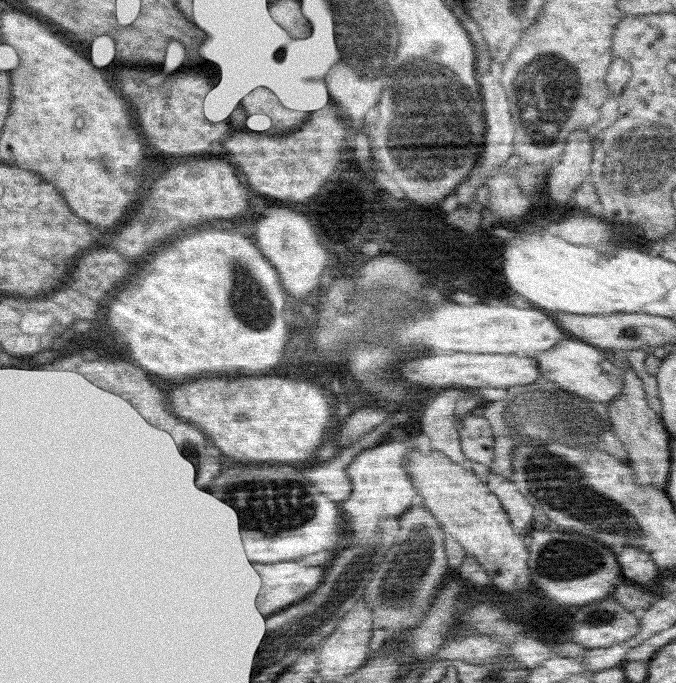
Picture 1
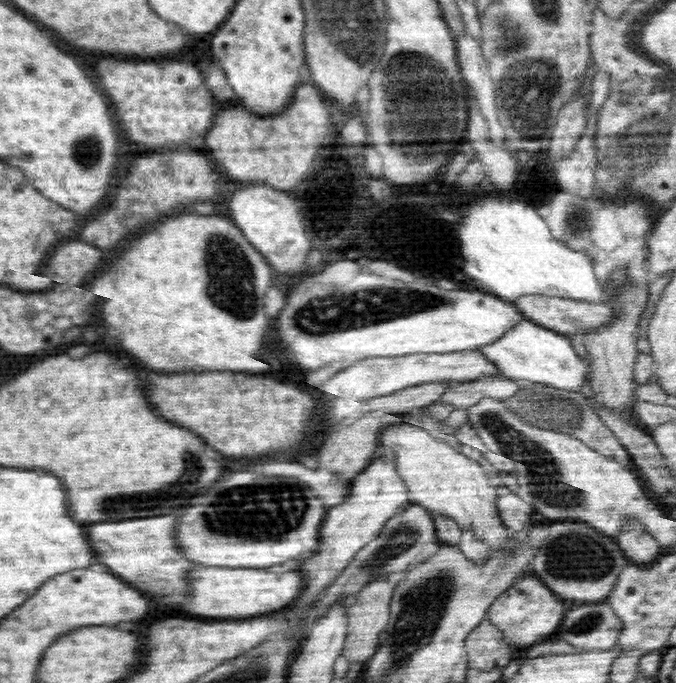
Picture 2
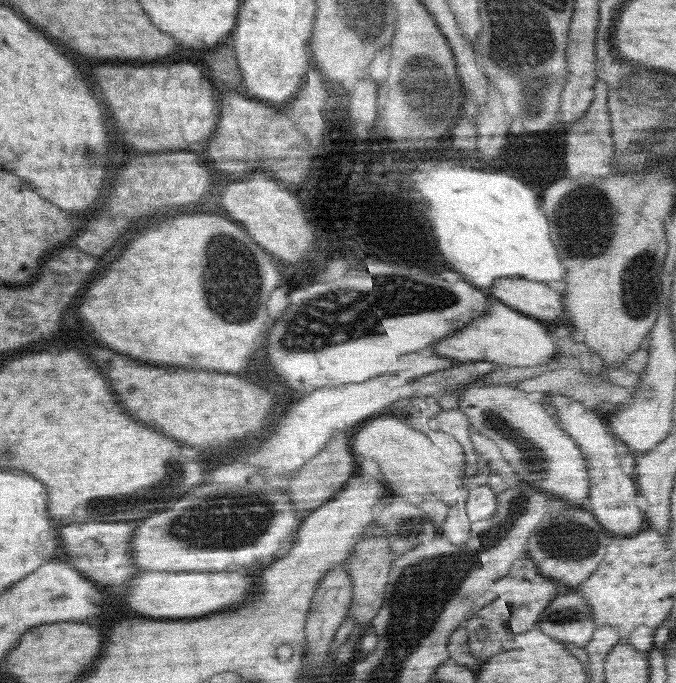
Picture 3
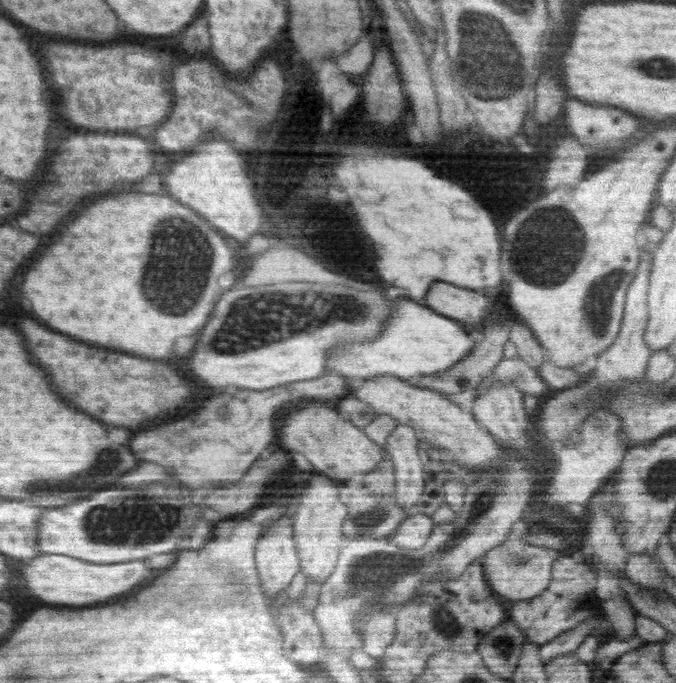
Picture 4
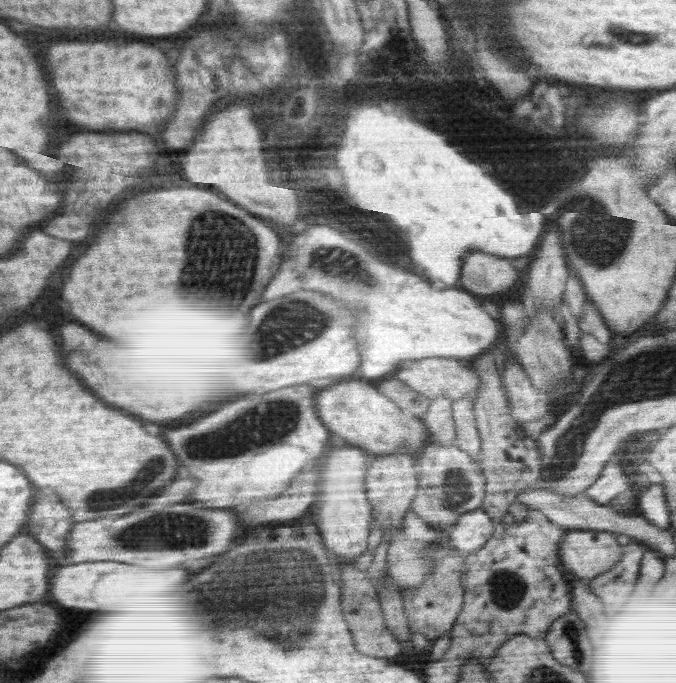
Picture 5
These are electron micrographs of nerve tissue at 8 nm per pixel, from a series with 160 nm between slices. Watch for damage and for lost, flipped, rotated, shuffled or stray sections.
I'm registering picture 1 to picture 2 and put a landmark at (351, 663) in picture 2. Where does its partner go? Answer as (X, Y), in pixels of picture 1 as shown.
(341, 659)

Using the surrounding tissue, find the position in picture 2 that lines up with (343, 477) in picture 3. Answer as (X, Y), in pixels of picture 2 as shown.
(350, 474)

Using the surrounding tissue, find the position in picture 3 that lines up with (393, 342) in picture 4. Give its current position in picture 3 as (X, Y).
(434, 325)

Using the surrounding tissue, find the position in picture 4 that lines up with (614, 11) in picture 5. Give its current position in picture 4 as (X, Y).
(598, 33)

